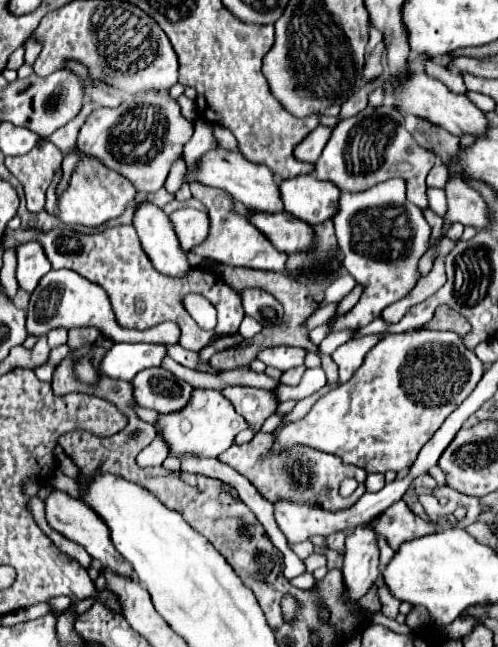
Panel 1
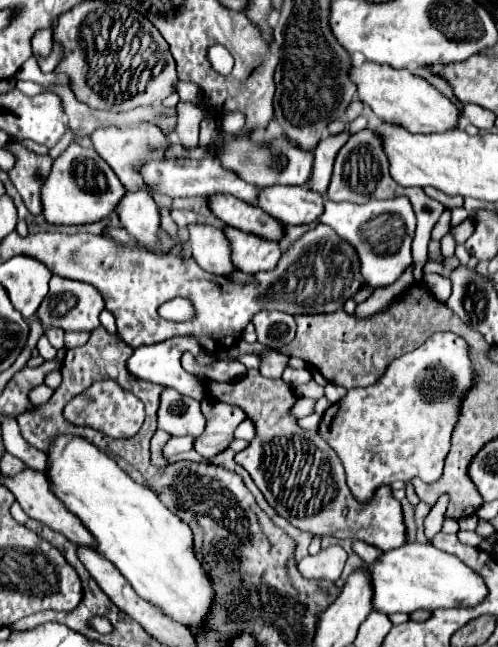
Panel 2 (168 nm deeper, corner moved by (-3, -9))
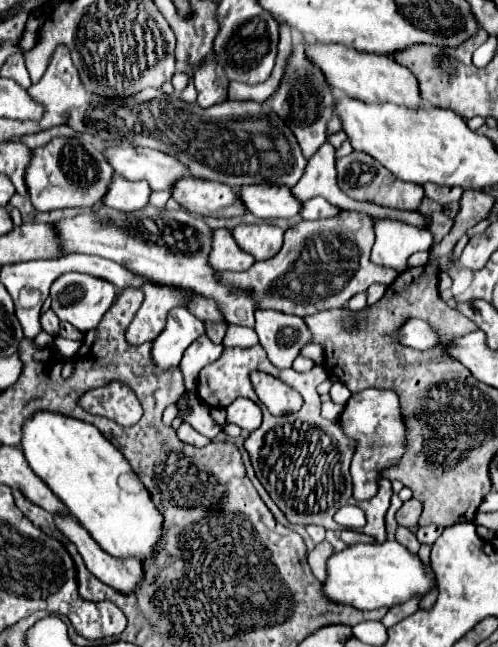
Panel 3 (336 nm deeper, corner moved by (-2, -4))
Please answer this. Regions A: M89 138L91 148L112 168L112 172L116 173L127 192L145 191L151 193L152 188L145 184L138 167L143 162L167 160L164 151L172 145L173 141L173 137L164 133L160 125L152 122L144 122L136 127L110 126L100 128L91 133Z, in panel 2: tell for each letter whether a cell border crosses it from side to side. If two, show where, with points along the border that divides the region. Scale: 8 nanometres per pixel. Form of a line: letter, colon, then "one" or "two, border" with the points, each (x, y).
A: one

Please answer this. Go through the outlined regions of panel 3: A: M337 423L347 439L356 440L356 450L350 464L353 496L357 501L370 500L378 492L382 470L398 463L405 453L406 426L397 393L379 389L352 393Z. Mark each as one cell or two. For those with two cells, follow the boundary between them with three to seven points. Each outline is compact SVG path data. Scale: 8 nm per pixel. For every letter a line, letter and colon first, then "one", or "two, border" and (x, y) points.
A: one

